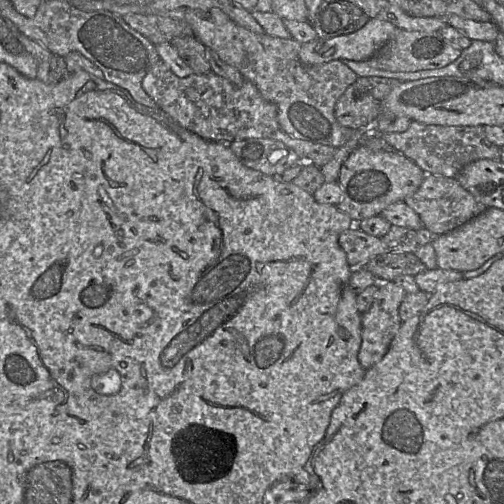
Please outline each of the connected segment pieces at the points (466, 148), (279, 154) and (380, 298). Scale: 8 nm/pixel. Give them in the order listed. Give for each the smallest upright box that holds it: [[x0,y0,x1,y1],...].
[[379,121,501,178],[227,138,300,176],[358,281,405,369]]

